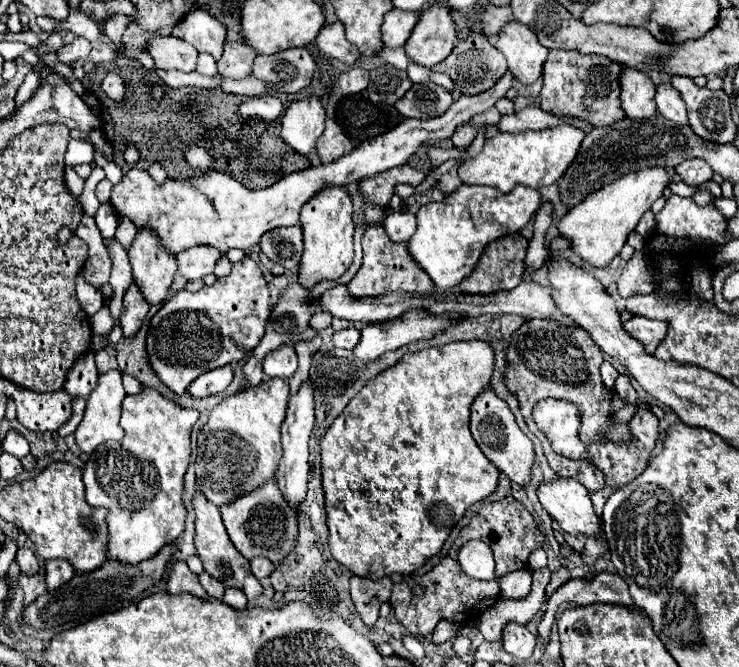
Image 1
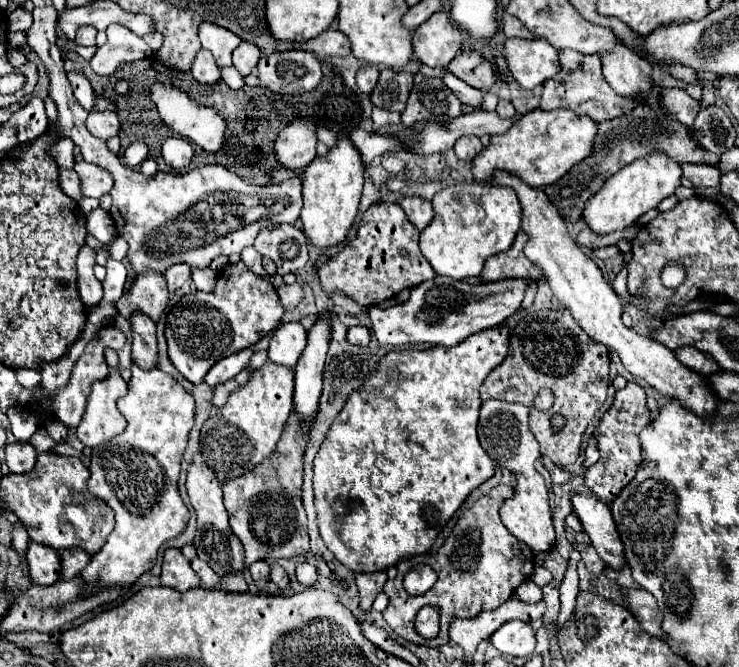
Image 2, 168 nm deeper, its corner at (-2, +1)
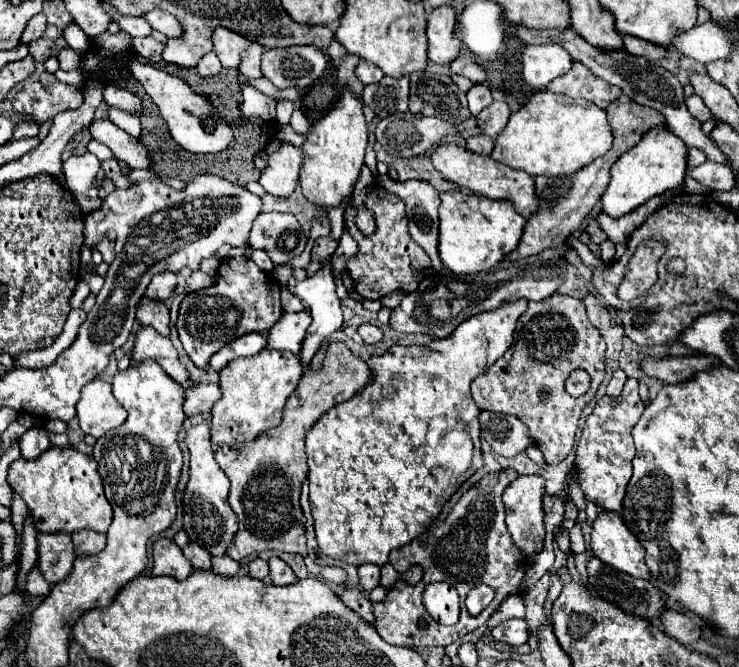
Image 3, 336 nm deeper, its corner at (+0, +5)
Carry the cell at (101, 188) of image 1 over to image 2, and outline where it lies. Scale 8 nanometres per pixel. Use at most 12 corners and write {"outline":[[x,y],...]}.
{"outline":[[77,161],[81,195],[111,191],[113,177],[103,167]]}

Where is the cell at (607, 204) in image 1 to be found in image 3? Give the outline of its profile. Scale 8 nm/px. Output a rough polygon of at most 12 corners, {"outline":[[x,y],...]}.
{"outline":[[657,127],[611,167],[613,219],[683,185],[687,147]]}

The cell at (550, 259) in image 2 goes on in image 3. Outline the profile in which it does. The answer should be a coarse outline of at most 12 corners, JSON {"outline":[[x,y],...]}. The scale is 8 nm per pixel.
{"outline":[[455,143],[431,155],[463,189],[509,199],[531,219],[535,179]]}

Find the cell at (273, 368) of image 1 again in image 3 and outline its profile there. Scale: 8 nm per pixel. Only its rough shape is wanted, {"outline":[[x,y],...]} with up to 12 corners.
{"outline":[[283,313],[267,333],[267,347],[299,353],[311,323],[305,313]]}

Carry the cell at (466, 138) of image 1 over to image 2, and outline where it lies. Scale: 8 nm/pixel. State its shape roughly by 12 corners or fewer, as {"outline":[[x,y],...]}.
{"outline":[[461,137],[455,153],[463,161],[473,161],[483,151],[479,137]]}

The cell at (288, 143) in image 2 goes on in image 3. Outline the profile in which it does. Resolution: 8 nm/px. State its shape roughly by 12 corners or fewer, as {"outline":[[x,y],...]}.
{"outline":[[281,141],[259,183],[273,197],[297,185],[303,147]]}

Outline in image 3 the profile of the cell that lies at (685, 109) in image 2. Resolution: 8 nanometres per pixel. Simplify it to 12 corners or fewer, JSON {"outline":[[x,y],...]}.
{"outline":[[699,95],[685,97],[689,113],[697,121],[711,117]]}

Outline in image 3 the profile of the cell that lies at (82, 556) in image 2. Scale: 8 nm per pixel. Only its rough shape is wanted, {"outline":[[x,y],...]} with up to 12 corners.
{"outline":[[95,531],[71,535],[75,555],[97,555],[107,537]]}

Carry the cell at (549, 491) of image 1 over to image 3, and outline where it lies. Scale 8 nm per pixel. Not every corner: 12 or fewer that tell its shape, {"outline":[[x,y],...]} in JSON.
{"outline":[[601,511],[591,549],[611,569],[651,577],[619,513]]}

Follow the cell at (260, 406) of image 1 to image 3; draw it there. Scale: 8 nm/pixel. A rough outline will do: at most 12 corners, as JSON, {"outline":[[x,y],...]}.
{"outline":[[297,355],[235,359],[219,373],[211,443],[239,449],[281,423]]}

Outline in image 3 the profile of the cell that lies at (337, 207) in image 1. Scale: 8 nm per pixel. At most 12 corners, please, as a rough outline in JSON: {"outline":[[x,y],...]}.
{"outline":[[343,89],[305,135],[299,183],[321,209],[351,197],[369,129]]}

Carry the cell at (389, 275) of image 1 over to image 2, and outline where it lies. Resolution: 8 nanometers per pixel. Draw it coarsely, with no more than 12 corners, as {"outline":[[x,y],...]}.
{"outline":[[385,201],[319,267],[325,293],[365,307],[435,271],[419,229]]}

